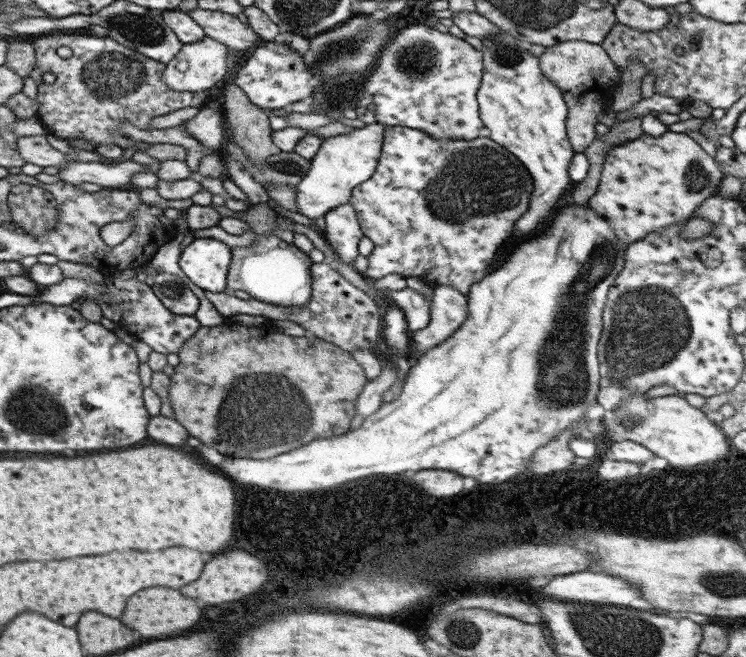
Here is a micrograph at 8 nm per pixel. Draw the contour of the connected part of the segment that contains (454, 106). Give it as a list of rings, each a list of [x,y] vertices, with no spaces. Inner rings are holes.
[[[409,24],[394,34],[375,59],[364,82],[365,95],[371,94],[374,122],[390,127],[407,127],[422,130],[427,136],[439,140],[473,140],[483,123],[478,115],[476,90],[481,78],[481,52],[451,33],[441,33],[423,24]]]

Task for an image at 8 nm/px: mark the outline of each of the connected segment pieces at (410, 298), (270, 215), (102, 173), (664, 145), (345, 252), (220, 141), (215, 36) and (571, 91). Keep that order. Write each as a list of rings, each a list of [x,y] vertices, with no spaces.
[[[403,287],[396,291],[386,289],[385,296],[399,307],[410,333],[427,326],[431,302],[429,297],[419,294],[409,287]]]
[[[265,202],[254,203],[243,212],[233,212],[225,206],[214,206],[211,203],[209,206],[215,209],[220,217],[233,217],[247,223],[256,235],[271,235],[272,228],[276,225],[276,213]]]
[[[126,157],[125,160],[116,162],[115,164],[106,164],[101,163],[100,161],[96,162],[78,162],[71,161],[66,164],[64,169],[61,169],[56,174],[60,180],[64,183],[69,183],[72,185],[81,184],[81,182],[92,182],[93,184],[99,185],[101,188],[110,188],[110,189],[126,189],[130,184],[130,176],[142,170],[142,164],[131,161],[130,158]]]
[[[666,130],[654,137],[642,132],[633,140],[614,145],[605,155],[601,177],[596,191],[588,200],[588,206],[599,216],[605,217],[616,238],[628,245],[649,232],[689,219],[699,203],[716,194],[722,177],[718,164],[685,133]]]
[[[348,202],[340,204],[326,212],[322,217],[325,223],[324,240],[340,263],[353,268],[354,260],[359,255],[357,242],[362,237],[362,232],[352,204]]]
[[[213,102],[213,106],[202,108],[185,122],[184,132],[202,144],[205,155],[211,155],[214,150],[220,151],[226,141],[219,125],[222,114],[222,104]]]
[[[196,7],[188,15],[202,28],[204,36],[220,42],[231,52],[246,50],[257,42],[253,29],[231,14]]]
[[[570,40],[545,47],[538,57],[538,63],[543,76],[561,91],[567,107],[566,135],[574,152],[581,153],[593,139],[597,138],[595,133],[597,114],[606,110],[603,105],[614,90],[614,82],[618,80],[620,71],[608,58],[603,48],[582,40]]]

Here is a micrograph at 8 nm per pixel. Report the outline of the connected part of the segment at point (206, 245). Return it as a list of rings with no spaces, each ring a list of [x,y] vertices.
[[[193,238],[180,252],[178,265],[188,282],[202,291],[228,292],[225,287],[231,251],[224,242]]]

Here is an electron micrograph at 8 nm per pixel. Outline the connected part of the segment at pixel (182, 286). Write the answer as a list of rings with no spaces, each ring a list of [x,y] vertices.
[[[165,272],[157,274],[153,277],[153,280],[151,286],[153,294],[171,314],[181,316],[195,314],[198,307],[198,298],[183,280]]]

